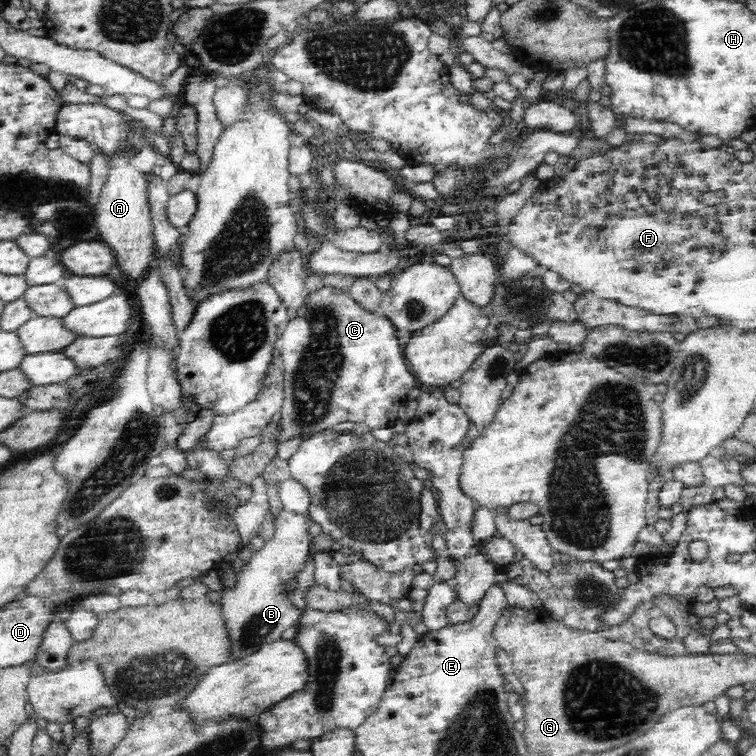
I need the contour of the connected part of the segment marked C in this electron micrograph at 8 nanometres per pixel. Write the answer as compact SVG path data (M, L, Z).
M320 286L318 290L309 292L306 296L306 300L297 308L296 312L292 312L290 320L287 322L284 332L281 333L279 341L279 358L280 365L282 367L282 373L284 377L284 392L285 399L280 410L280 425L282 425L282 431L279 437L278 444L292 439L295 436L306 438L312 436L312 434L318 434L322 430L332 429L332 426L340 424L340 422L365 422L371 430L376 428L391 427L398 419L398 410L407 399L410 398L410 388L419 386L416 380L416 375L412 373L409 365L404 358L404 352L402 352L402 346L398 342L398 336L396 336L397 328L394 323L381 311L370 311L370 309L364 308L363 304L357 302L352 296L349 290L343 290L336 286Z

